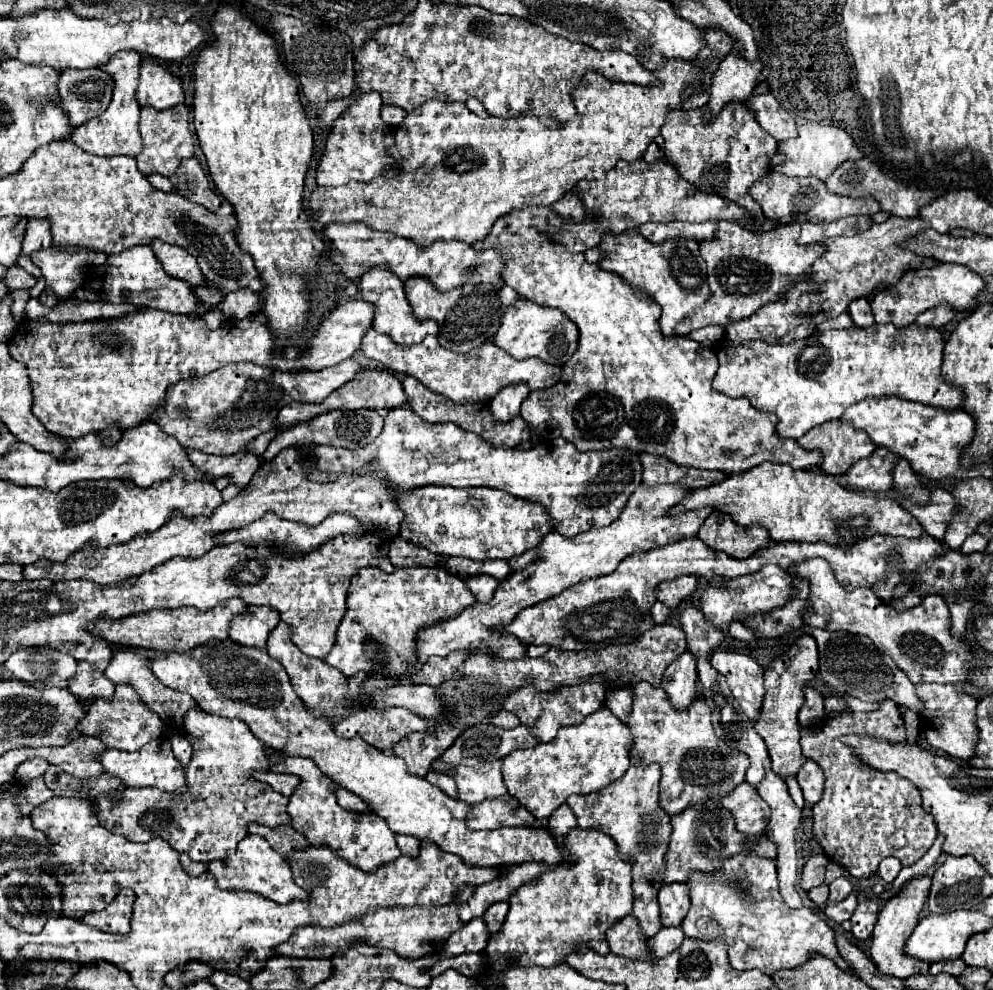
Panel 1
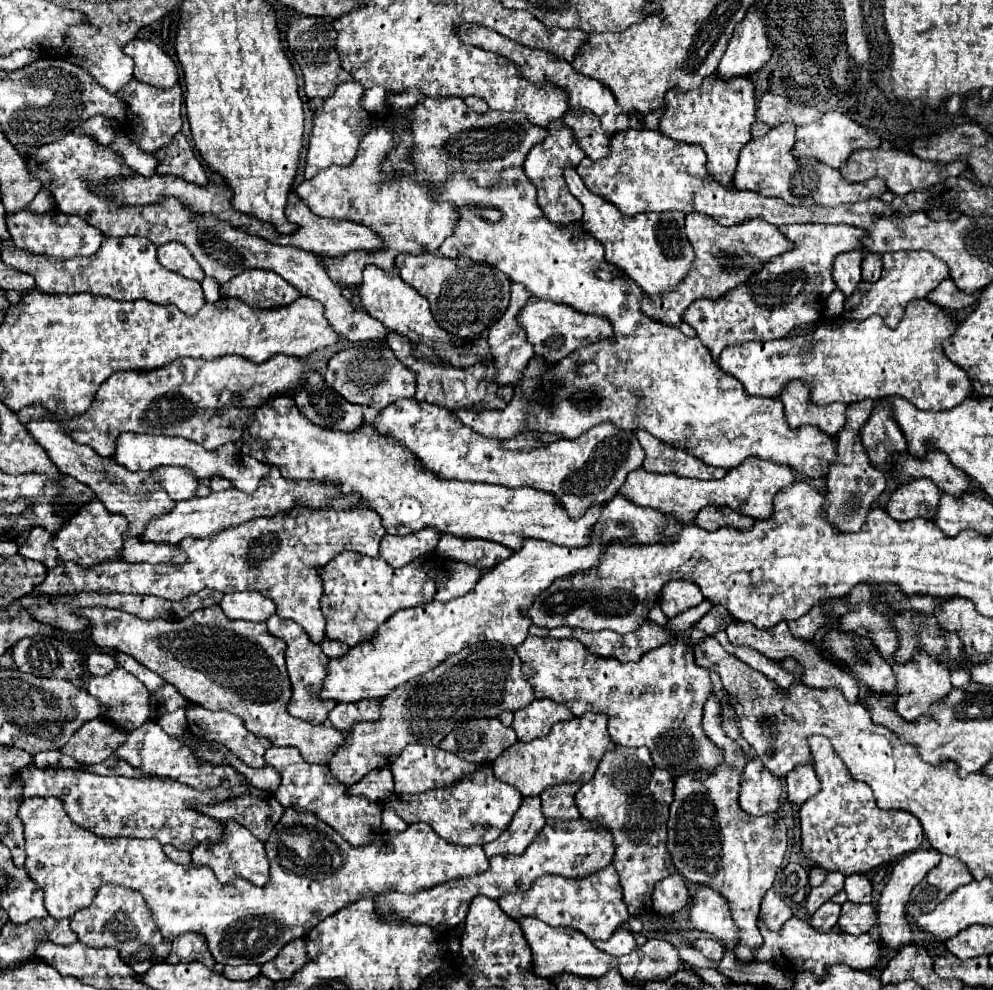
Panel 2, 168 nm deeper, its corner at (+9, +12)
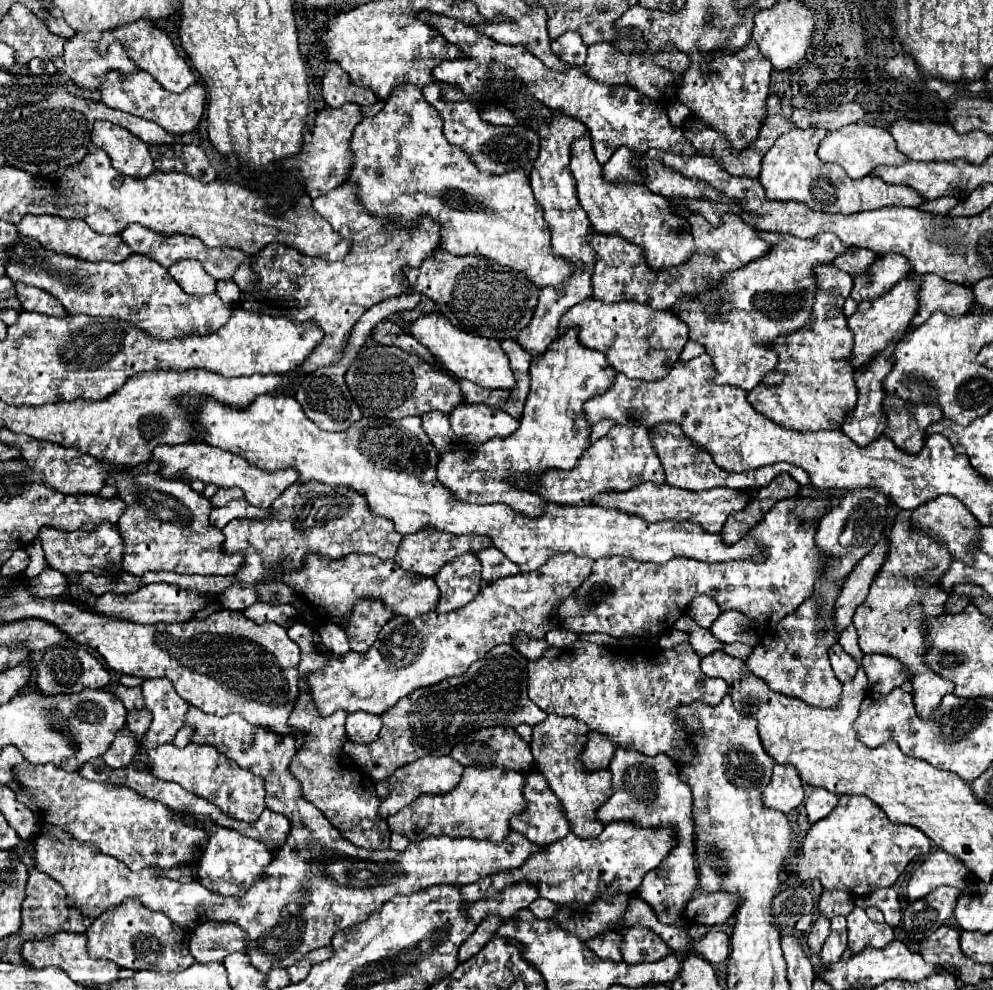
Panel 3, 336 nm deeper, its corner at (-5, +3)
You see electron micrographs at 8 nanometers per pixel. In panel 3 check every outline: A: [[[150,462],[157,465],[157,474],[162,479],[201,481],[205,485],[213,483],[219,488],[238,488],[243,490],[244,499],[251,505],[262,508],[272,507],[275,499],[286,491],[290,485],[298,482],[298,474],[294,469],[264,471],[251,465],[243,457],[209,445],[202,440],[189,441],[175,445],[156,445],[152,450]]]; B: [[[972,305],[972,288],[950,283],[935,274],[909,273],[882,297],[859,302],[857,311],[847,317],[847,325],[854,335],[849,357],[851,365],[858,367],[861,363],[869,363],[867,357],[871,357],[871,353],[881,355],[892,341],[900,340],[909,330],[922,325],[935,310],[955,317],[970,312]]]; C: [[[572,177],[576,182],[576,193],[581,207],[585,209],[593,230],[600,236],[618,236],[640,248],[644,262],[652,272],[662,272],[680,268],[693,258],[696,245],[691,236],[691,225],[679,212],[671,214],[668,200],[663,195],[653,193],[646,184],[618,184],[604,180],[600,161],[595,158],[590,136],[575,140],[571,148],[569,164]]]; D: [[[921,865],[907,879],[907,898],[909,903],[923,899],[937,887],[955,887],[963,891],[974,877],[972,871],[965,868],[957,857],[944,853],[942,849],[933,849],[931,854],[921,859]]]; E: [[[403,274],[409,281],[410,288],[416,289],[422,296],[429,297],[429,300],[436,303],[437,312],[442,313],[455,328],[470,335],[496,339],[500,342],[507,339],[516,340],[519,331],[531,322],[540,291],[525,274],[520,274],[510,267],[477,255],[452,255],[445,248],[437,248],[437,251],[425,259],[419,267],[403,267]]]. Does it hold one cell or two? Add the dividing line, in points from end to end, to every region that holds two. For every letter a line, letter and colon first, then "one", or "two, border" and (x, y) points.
A: one
B: two, border (926, 274), (921, 281), (918, 293), (919, 307), (911, 320), (910, 329)
C: one
D: one
E: one

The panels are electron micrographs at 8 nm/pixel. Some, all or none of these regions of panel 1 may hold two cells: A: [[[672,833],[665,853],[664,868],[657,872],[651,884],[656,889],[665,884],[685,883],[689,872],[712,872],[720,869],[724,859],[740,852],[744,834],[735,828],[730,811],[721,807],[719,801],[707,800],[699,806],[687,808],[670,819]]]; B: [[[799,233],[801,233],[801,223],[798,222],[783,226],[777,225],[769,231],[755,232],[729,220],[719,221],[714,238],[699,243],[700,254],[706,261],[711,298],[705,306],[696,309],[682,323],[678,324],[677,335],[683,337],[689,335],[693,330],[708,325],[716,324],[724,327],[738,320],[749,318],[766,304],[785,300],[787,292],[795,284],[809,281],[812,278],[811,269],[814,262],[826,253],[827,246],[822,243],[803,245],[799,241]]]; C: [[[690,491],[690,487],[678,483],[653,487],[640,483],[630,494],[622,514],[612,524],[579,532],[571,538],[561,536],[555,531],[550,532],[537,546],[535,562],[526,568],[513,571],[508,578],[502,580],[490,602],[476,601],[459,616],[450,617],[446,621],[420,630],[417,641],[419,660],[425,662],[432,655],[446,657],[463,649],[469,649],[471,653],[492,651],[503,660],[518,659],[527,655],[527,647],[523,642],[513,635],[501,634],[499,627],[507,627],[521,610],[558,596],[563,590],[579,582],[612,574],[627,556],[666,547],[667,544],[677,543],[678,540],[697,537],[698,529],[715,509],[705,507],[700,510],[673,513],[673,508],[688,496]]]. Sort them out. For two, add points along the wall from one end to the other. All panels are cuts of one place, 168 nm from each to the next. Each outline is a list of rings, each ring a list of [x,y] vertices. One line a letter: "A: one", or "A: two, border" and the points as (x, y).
A: one
B: one
C: one

